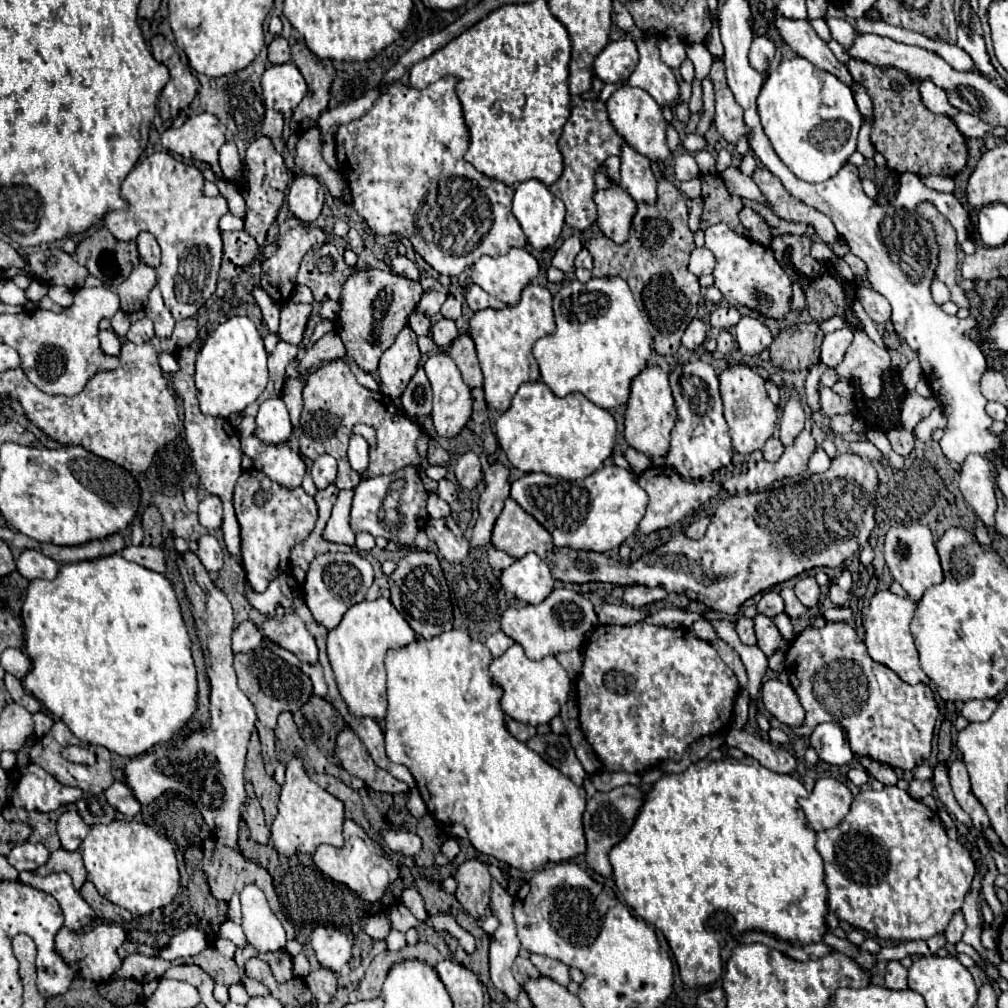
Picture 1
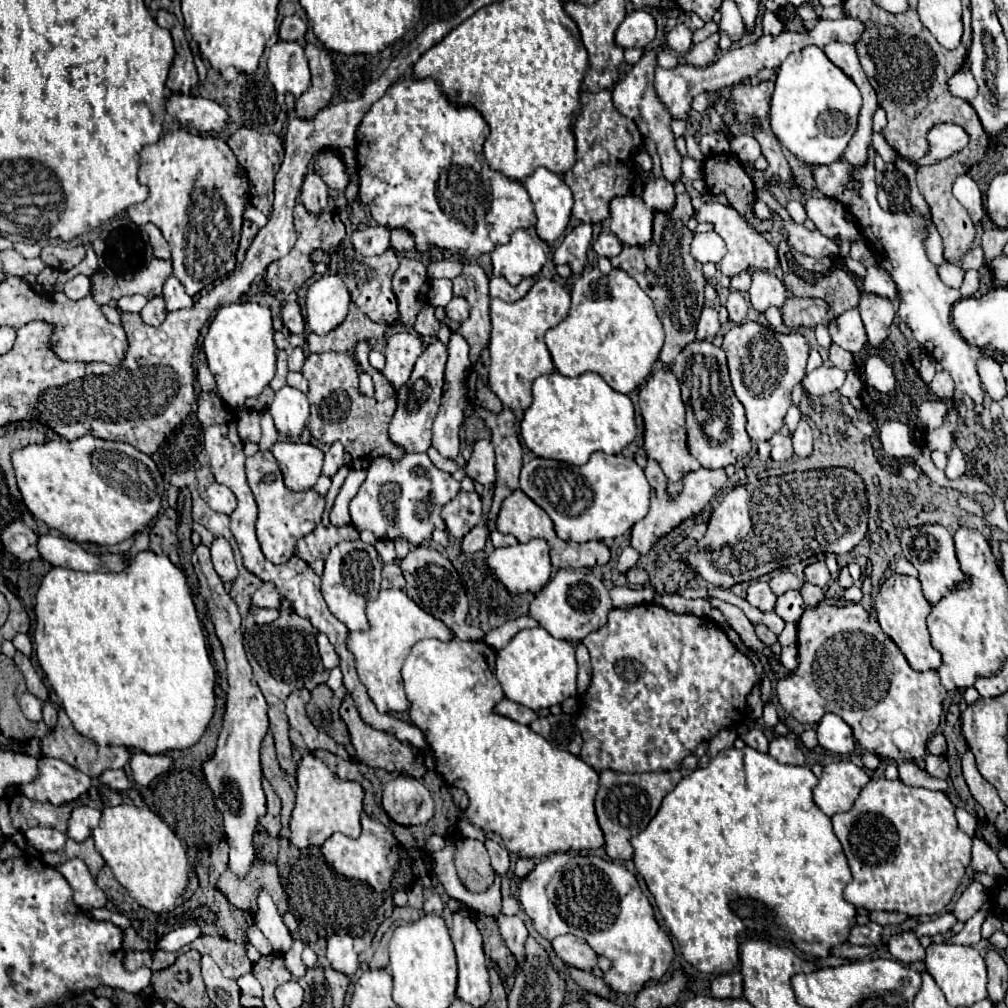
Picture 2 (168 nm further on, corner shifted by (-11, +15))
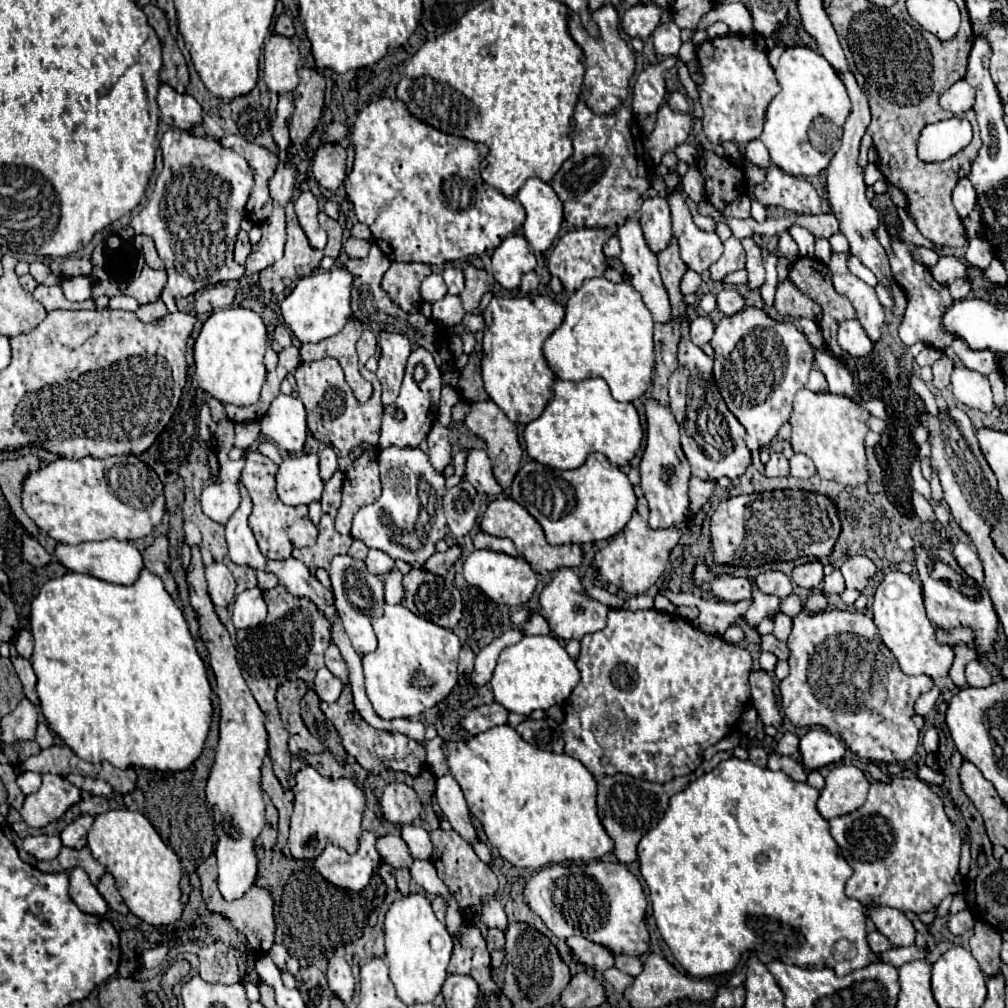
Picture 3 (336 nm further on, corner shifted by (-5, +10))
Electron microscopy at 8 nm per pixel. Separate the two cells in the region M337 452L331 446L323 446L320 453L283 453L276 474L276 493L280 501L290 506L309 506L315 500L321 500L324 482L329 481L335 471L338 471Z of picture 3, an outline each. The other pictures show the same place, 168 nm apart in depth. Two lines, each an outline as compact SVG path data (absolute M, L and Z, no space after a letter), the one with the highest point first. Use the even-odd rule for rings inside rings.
M323 446L318 454L318 464L321 479L329 481L335 471L338 471L337 452L331 446Z
M283 453L276 474L276 493L280 501L290 506L309 506L315 500L321 500L324 481L321 479L318 455L316 453Z

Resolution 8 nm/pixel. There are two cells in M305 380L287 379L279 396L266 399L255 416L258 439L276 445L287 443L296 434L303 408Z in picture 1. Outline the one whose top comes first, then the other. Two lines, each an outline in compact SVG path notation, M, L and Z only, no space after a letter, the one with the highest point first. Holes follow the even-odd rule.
M287 379L284 383L283 391L280 394L284 404L289 411L290 422L293 426L293 432L296 434L298 422L303 408L303 388L305 380Z
M280 395L266 399L258 408L255 420L256 437L269 445L287 443L294 435L288 408Z

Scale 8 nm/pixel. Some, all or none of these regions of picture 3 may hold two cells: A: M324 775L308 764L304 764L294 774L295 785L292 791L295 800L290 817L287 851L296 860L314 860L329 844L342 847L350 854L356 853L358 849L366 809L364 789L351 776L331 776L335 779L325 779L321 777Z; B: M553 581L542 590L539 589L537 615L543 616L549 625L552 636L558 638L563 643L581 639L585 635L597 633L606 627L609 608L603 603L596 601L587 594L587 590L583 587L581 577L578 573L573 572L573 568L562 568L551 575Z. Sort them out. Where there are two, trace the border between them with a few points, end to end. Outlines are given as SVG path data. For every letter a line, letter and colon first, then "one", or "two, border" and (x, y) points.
A: one
B: one

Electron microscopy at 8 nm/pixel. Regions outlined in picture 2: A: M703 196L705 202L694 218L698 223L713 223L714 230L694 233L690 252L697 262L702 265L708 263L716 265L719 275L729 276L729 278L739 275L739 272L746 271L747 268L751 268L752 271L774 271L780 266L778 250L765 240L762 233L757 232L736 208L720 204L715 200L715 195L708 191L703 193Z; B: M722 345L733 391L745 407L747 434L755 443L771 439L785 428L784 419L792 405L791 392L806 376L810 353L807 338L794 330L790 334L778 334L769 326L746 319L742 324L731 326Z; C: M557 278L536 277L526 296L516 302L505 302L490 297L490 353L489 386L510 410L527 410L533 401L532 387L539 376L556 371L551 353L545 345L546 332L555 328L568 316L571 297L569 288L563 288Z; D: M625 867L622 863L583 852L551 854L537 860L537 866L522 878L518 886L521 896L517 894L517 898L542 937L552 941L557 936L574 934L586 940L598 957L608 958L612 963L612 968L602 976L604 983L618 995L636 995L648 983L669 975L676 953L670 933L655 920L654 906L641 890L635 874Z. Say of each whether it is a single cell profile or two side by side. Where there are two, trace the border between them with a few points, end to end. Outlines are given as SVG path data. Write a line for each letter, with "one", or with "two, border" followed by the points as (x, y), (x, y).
A: two, border (714, 228), (725, 245), (725, 253), (717, 266)
B: one
C: one
D: one

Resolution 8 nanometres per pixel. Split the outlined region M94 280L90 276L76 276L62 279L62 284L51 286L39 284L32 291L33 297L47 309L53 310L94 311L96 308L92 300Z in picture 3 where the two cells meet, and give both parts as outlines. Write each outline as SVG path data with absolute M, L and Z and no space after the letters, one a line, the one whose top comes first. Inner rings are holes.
M76 276L62 279L60 284L65 299L72 302L86 301L92 294L94 280L90 276Z
M39 284L38 287L32 291L32 295L47 309L47 312L53 310L94 311L96 308L95 302L91 298L80 302L72 302L65 299L60 284L51 286Z

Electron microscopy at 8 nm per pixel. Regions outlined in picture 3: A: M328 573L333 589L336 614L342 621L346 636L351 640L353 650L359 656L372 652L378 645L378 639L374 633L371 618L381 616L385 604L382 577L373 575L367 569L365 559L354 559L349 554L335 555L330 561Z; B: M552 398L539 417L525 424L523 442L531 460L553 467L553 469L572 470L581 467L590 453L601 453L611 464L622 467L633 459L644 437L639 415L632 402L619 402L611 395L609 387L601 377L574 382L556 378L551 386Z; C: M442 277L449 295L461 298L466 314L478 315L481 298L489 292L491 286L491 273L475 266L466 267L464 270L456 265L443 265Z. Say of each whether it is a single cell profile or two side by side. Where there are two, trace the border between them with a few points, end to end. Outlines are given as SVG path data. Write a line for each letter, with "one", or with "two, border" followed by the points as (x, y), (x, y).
A: one
B: one
C: two, border (463, 270), (464, 289), (457, 295)

